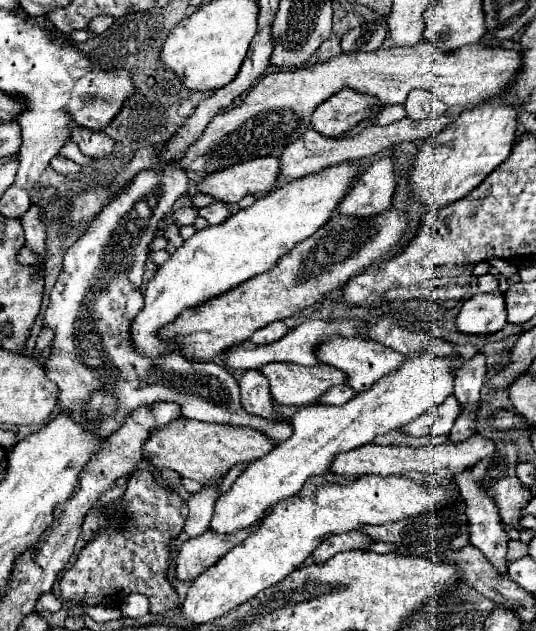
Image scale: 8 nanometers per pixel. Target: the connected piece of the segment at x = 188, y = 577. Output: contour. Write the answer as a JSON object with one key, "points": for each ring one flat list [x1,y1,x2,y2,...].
{"points":[[252,526,228,536,220,536,216,532,204,532,202,536,188,538,180,546,178,556,174,560,174,576,180,582,192,582,210,566,214,566,228,550,232,550,232,546,240,544,248,534,252,534,252,530,256,528,258,526]]}

